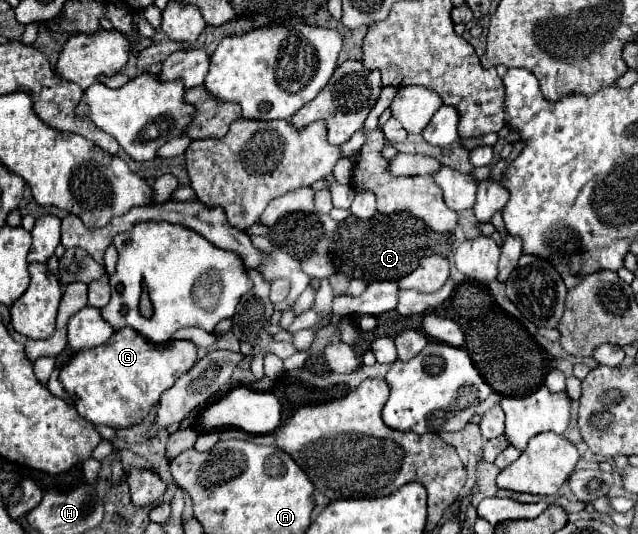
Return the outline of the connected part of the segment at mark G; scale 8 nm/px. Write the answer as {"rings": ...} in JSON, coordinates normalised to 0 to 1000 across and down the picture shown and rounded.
{"rings":[[[187,616],[155,650],[124,657],[105,687],[96,691],[96,717],[118,747],[121,773],[149,792],[177,803],[221,792],[234,766],[246,758],[249,740],[262,732],[309,676],[309,650],[299,639],[271,639],[271,646],[243,646],[218,631],[208,616]]]}

